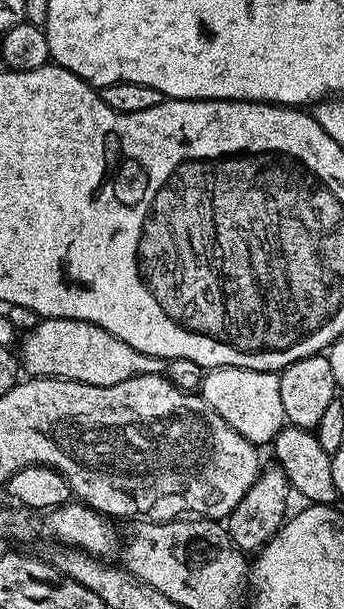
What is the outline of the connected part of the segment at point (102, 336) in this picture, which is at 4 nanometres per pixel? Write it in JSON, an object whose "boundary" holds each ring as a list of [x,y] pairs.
{"boundary":[[[44,318],[36,328],[25,331],[23,338],[26,339],[22,342],[22,354],[20,350],[20,366],[35,378],[67,378],[93,386],[111,386],[136,376],[162,374],[167,369],[167,359],[136,352],[136,348],[91,322]]]}

